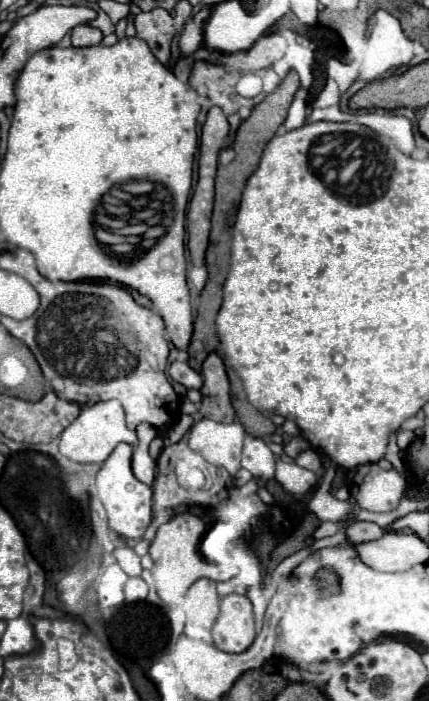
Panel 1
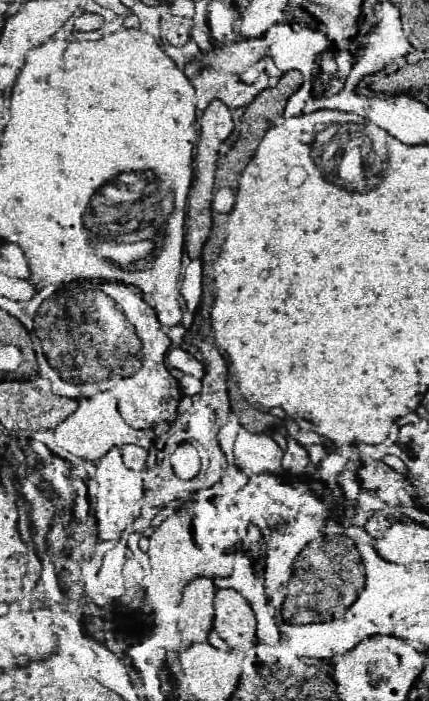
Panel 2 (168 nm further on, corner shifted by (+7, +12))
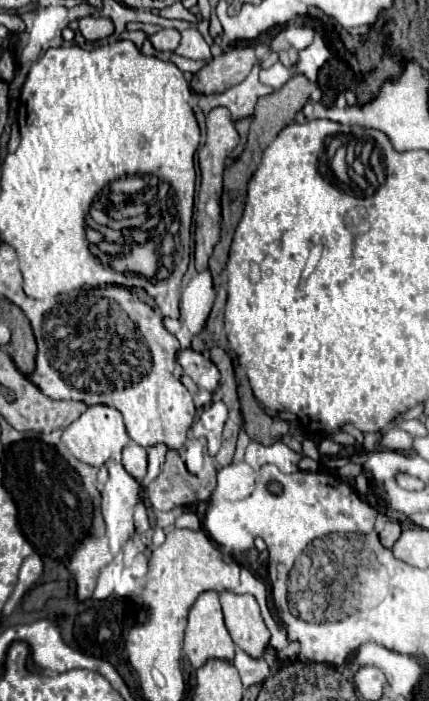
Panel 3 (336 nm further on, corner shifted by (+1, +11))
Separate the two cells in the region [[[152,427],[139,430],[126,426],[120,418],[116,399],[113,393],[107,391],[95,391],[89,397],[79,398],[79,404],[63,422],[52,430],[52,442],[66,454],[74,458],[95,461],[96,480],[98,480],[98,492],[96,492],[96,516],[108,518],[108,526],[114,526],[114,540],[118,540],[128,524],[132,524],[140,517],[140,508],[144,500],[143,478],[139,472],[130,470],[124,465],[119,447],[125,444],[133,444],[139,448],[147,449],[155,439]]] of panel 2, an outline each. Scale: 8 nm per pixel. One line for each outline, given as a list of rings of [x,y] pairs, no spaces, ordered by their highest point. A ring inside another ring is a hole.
[[[95,391],[89,397],[79,398],[79,404],[63,422],[56,425],[52,430],[52,442],[66,454],[74,458],[84,459],[87,461],[98,461],[112,447],[122,447],[125,444],[133,444],[139,448],[147,449],[150,443],[155,439],[152,427],[142,428],[139,430],[126,426],[120,418],[116,399],[113,393],[107,391]]]
[[[119,447],[110,448],[105,456],[96,461],[96,480],[98,480],[98,492],[96,492],[96,516],[108,518],[108,526],[114,526],[114,540],[118,540],[128,524],[132,524],[140,517],[140,508],[144,500],[143,478],[139,472],[130,470],[124,465]]]

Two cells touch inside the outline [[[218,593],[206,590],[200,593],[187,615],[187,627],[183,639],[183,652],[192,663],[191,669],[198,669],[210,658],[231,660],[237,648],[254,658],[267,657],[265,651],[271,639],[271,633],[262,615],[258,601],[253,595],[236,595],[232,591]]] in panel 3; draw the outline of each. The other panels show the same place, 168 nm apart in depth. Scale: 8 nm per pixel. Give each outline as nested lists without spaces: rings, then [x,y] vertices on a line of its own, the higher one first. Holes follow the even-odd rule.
[[[206,590],[200,593],[193,605],[190,606],[187,615],[187,627],[183,639],[183,652],[186,659],[192,663],[191,669],[198,669],[210,658],[231,660],[236,652],[237,646],[232,642],[230,633],[225,626],[221,603],[218,601],[218,593],[213,590]]]
[[[232,591],[219,593],[226,628],[232,642],[254,658],[267,657],[265,651],[271,633],[253,595],[236,595]]]

